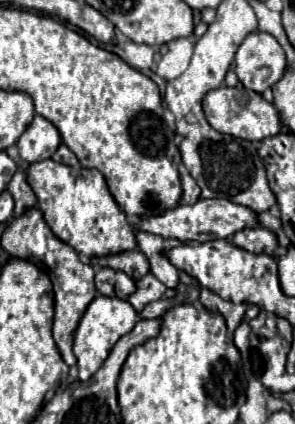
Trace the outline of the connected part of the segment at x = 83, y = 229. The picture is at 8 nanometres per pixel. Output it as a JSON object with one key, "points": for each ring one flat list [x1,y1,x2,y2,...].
{"points":[[46,159,28,167,28,183,38,197,38,207,52,233,74,247,80,255,94,259,136,249,136,231,110,195,100,171,68,167]]}

